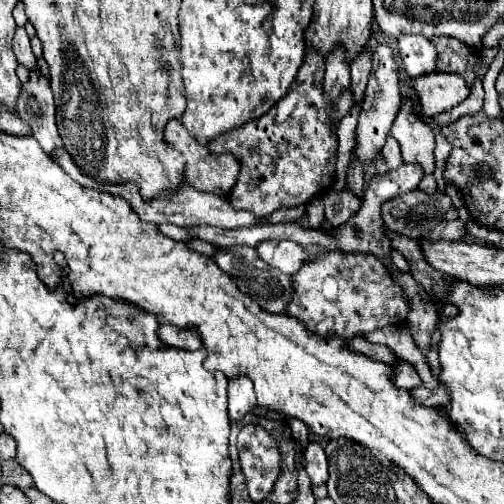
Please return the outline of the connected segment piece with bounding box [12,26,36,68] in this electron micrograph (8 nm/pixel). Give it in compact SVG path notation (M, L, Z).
M18 26L18 28L16 28L16 34L14 34L14 42L12 42L12 46L14 46L14 54L16 54L18 62L22 62L24 66L32 68L34 62L36 62L36 58L34 58L34 54L32 54L30 38L28 38L24 26Z

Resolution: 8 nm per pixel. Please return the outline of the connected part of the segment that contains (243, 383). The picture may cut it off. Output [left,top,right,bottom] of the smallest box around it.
[228,374,258,420]

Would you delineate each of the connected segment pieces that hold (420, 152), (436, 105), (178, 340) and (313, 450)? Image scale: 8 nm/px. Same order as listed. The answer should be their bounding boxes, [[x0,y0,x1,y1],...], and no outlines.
[[390,100,436,174],[414,72,470,116],[160,324,204,350],[304,442,328,484]]

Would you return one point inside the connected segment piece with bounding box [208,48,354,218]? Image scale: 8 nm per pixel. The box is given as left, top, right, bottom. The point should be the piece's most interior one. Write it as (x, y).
(298, 164)

